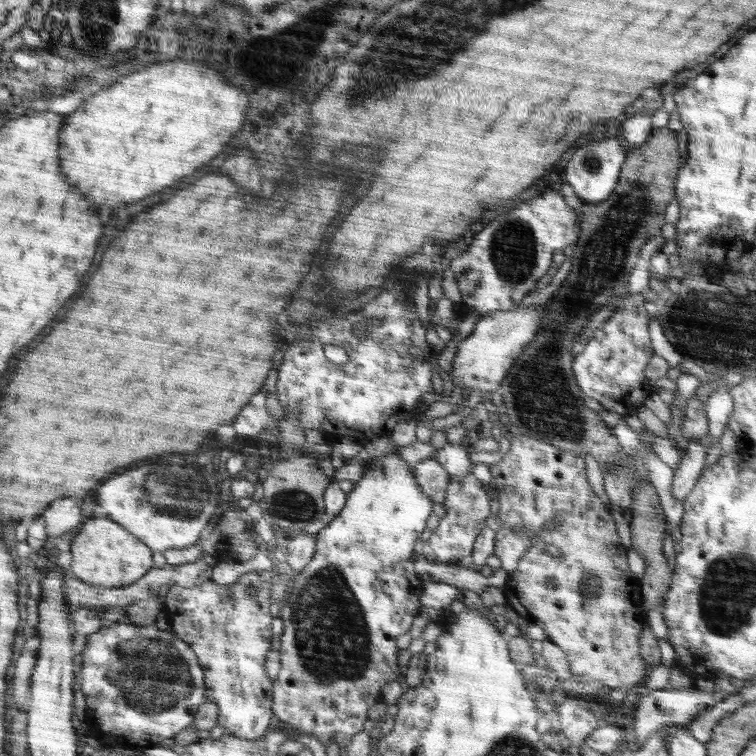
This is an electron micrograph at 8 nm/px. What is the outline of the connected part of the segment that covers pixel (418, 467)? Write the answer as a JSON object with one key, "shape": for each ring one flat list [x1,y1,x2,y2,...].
{"shape":[[435,454,419,462,414,467,414,478,420,485,422,493,428,496,433,503,442,505,448,488,449,474,435,459]]}

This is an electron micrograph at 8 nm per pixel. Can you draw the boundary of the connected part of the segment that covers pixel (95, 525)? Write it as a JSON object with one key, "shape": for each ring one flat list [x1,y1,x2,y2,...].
{"shape":[[106,514,102,518,83,520,68,550,72,553,70,567,74,576,95,587,131,585,154,567,152,549]]}

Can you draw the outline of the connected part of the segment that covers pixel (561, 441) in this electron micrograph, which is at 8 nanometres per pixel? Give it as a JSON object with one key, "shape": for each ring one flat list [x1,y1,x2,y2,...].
{"shape":[[657,127,640,147,628,152,620,172,620,179,612,195,599,204,584,203,580,209,583,216,580,221,580,238,574,246,573,257,570,258,572,270,558,291,554,292,553,298,545,304,546,309,542,313,542,321,536,337,532,337,532,341,524,345,522,353,516,357,512,367,507,370,506,377,500,383,503,410,507,412,510,422,516,426,520,435,551,444,558,450,572,452,579,457,582,454,592,454,602,472,612,470,616,464,624,466,624,462,628,462,628,455,613,434,613,429,600,419,596,411,584,405,584,394,580,391,572,371,572,362,580,350,578,336,582,334,582,330,594,312,628,293,629,276,636,266,640,249,651,236,660,233,666,223,665,211,670,200,675,197,676,182,680,168,683,166,682,161,677,133,668,127]]}

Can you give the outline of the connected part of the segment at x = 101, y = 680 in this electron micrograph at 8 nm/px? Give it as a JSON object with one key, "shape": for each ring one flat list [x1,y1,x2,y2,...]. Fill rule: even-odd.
{"shape":[[113,624,108,628,102,627,88,638,84,650,79,654,79,664,82,674,80,686,94,722,92,734,98,736,104,747,120,745,144,752,156,744,172,741,174,735,189,728,196,712,207,700,204,672,196,654,172,632,156,626]]}

